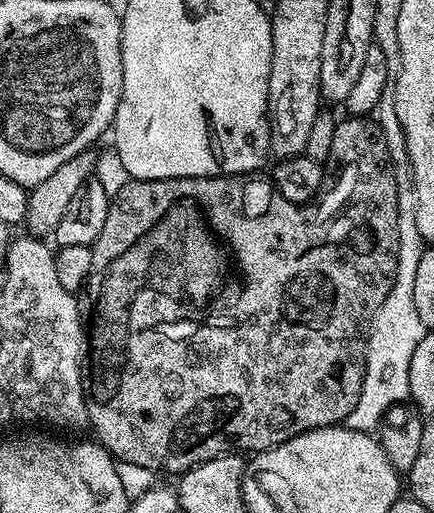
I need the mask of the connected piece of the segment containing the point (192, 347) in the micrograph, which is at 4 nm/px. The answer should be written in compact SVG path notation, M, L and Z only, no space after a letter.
M346 116L337 121L335 127L335 143L331 143L331 155L329 161L338 169L337 178L328 182L327 188L320 194L316 203L296 205L283 195L279 195L277 186L272 180L261 178L261 175L251 173L238 173L236 177L172 177L171 179L151 179L150 181L138 181L130 179L118 194L111 197L109 210L107 211L107 223L103 223L103 231L94 239L91 246L91 271L89 280L85 282L83 301L86 306L93 305L93 322L88 322L87 332L83 337L83 360L81 363L81 382L85 392L85 406L89 416L89 425L94 429L96 440L109 450L117 461L133 463L138 467L153 470L157 475L162 473L174 473L180 475L196 465L207 463L216 457L225 457L229 453L240 454L241 449L246 449L249 455L259 453L263 449L270 449L287 439L291 439L300 433L306 433L312 429L325 429L328 425L340 425L348 422L351 411L355 411L355 403L359 403L359 395L365 378L365 346L367 333L361 324L372 322L373 317L383 307L383 299L387 299L387 291L391 291L391 283L395 283L395 271L399 259L399 191L395 183L395 161L387 147L385 133L379 128L376 120L368 116Z

